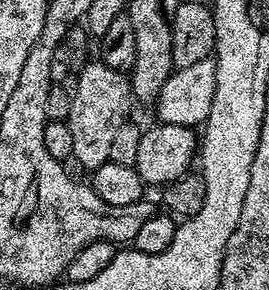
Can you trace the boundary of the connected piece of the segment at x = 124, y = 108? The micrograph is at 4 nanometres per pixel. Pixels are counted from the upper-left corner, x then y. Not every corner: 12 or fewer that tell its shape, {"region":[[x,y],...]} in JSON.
{"region":[[87,62],[72,87],[73,162],[110,162],[130,80]]}

